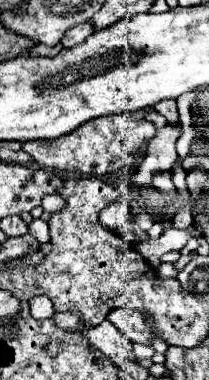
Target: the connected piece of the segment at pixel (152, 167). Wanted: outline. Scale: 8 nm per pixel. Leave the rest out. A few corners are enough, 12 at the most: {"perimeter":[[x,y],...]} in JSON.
{"perimeter":[[166,125],[149,141],[127,180],[151,189],[153,175],[177,161],[181,126]]}

